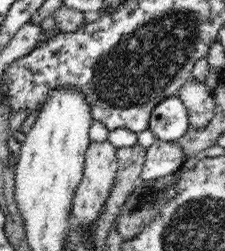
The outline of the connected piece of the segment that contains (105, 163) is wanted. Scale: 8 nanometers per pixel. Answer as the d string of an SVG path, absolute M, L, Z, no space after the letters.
M108 140L91 141L85 153L82 179L72 197L71 215L75 224L88 227L108 199L119 168L117 147Z

